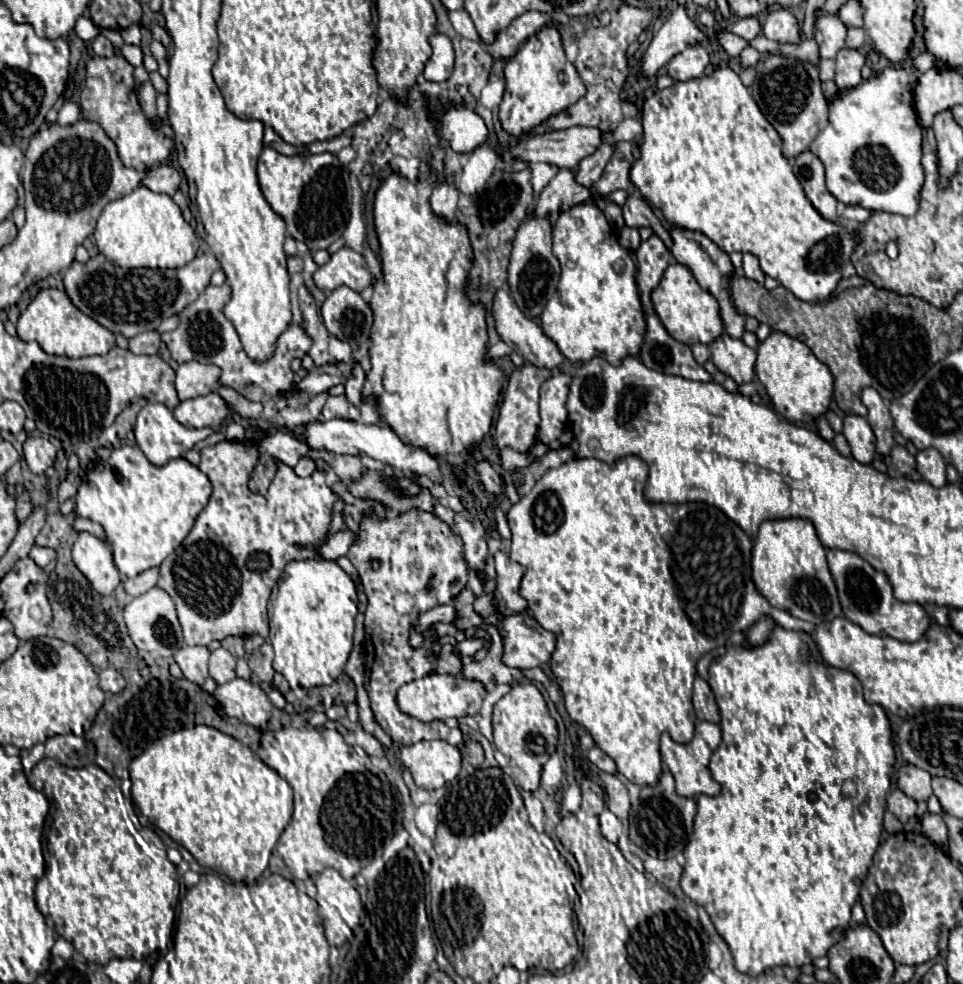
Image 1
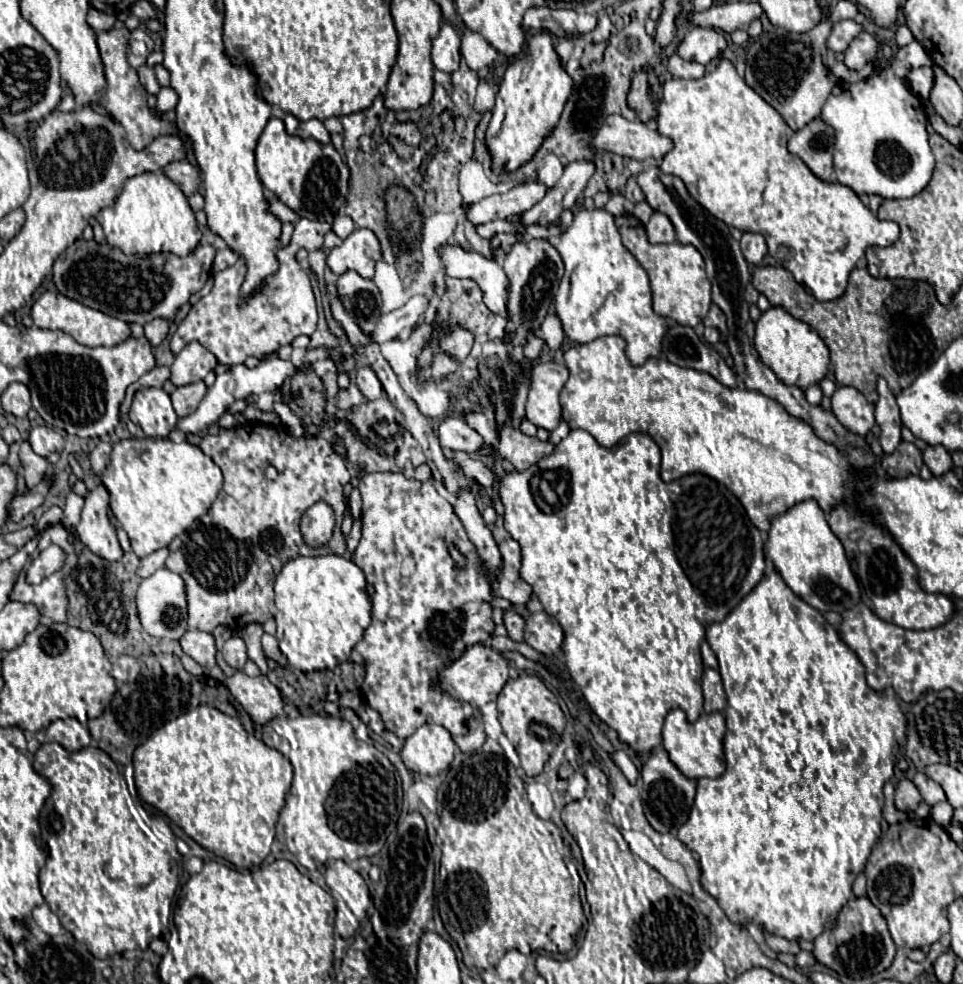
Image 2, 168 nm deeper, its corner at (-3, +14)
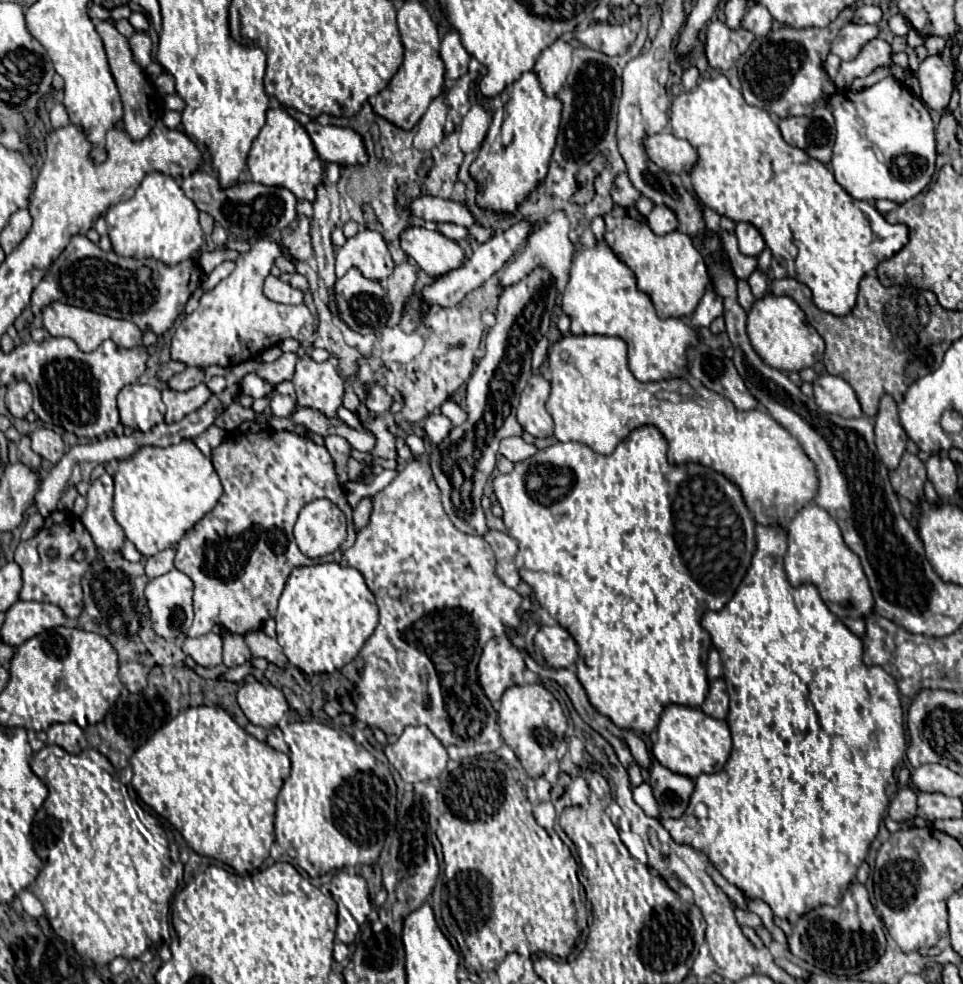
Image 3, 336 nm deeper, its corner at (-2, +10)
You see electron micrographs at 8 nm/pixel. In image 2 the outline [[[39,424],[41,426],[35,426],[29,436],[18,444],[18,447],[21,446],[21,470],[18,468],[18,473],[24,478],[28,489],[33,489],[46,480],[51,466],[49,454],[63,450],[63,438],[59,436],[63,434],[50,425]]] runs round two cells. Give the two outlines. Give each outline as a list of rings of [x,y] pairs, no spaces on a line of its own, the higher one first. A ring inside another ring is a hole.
[[[39,424],[41,426],[35,426],[29,432],[29,436],[26,436],[26,439],[32,446],[35,454],[49,459],[51,458],[49,455],[51,452],[61,452],[63,450],[63,438],[59,436],[59,434],[63,434],[59,430],[54,429],[54,427],[50,427],[50,425]]]
[[[27,439],[19,442],[18,447],[19,458],[21,458],[21,470],[18,468],[18,473],[22,475],[28,489],[38,486],[41,481],[46,480],[48,469],[51,466],[51,460],[35,454],[32,446]]]

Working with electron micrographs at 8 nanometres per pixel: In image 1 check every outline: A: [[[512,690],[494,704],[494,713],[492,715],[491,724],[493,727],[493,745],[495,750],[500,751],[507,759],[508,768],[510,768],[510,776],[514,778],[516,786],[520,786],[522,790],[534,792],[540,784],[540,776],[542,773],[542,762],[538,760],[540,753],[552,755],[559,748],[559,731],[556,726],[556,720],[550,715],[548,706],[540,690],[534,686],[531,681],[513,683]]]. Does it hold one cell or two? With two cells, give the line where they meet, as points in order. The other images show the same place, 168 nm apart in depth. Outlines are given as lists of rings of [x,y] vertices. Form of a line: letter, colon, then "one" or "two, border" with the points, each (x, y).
A: one

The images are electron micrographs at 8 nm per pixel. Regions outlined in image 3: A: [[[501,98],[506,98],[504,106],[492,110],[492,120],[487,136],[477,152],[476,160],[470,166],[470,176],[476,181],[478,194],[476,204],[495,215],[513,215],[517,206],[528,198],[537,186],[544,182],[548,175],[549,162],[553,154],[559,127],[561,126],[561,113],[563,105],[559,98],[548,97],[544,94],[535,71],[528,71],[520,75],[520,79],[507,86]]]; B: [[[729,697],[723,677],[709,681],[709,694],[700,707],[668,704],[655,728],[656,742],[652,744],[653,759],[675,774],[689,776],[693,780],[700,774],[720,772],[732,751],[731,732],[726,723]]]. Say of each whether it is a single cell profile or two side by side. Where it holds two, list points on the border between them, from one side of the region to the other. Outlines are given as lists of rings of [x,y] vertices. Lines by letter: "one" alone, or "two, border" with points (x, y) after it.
A: one
B: two, border (698, 707), (705, 713), (724, 720)

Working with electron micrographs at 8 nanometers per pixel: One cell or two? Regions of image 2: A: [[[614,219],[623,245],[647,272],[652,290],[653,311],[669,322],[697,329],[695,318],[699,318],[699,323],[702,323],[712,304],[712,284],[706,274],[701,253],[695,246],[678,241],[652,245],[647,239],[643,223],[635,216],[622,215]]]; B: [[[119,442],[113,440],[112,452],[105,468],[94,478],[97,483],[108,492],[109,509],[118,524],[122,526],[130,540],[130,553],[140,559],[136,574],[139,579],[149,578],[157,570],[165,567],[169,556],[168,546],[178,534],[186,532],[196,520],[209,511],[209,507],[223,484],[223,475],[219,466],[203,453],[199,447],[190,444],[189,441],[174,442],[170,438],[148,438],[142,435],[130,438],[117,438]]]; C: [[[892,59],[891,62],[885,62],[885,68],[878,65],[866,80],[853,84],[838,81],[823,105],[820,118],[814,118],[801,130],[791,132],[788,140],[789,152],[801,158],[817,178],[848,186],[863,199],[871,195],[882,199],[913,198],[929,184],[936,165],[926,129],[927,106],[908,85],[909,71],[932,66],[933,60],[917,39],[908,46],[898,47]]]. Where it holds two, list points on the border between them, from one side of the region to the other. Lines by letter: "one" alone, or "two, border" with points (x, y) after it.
A: one
B: two, border (167, 547), (156, 549), (140, 559)
C: two, border (820, 117), (832, 129), (833, 133), (831, 158), (836, 182)

